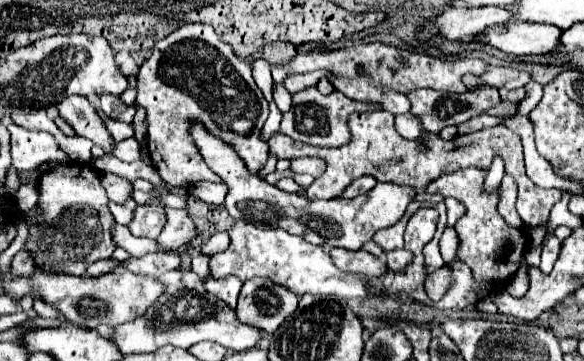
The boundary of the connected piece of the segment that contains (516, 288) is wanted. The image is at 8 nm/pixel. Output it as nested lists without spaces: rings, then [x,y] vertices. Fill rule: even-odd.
[[[517,272],[516,274],[509,283],[509,293],[514,298],[521,298],[528,290],[529,280],[527,272]]]

